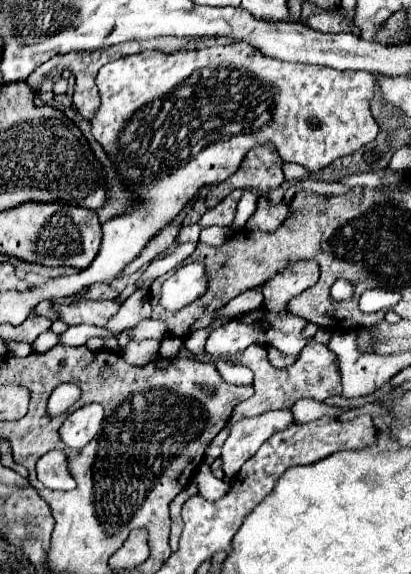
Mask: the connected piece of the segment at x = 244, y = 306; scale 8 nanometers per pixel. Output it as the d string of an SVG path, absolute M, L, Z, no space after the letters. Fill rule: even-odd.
M254 288L254 290L248 290L248 292L240 294L240 296L230 300L222 310L216 312L216 316L212 318L212 324L208 328L212 330L214 322L218 322L222 318L235 318L244 314L244 312L258 310L262 306L262 298L264 298L262 288Z

